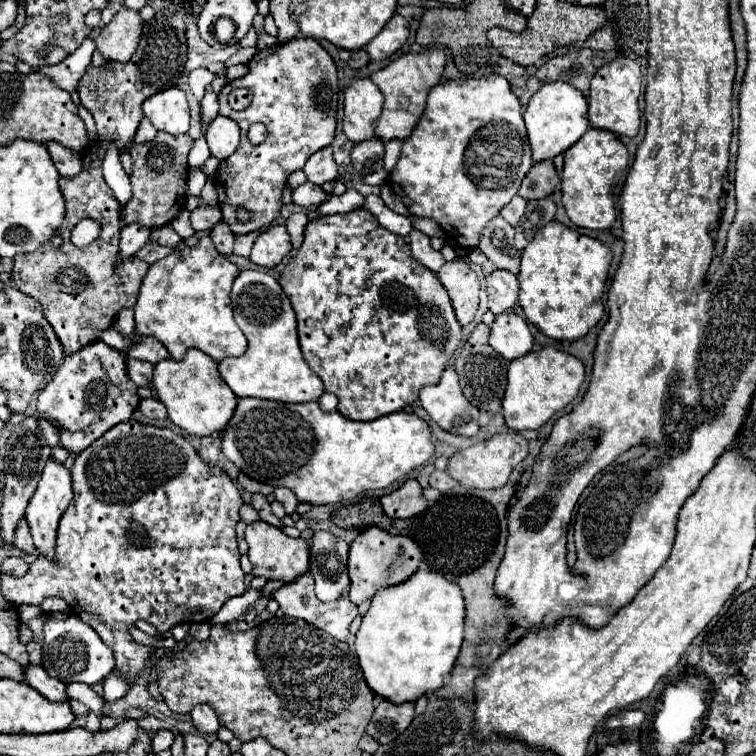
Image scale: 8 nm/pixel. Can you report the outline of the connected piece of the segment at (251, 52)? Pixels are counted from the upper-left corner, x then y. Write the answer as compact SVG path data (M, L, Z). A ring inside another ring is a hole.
M256 47L240 48L224 64L228 68L236 64L248 64L250 59L258 52Z

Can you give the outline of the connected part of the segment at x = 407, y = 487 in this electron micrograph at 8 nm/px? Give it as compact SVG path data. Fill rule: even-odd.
M408 479L400 489L384 495L380 499L382 509L392 519L408 519L422 513L428 501L422 495L422 487L416 479Z

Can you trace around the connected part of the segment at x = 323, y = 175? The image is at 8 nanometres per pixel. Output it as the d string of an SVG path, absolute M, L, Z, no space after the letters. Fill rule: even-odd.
M326 147L326 149L320 149L318 153L314 153L308 159L304 171L306 171L310 183L334 181L338 175L338 167L336 167L334 157L332 157L332 147Z

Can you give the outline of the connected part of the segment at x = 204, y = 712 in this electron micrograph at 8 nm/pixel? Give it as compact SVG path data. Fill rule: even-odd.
M210 705L194 707L190 717L192 717L192 723L198 729L198 733L216 733L220 727L218 717L216 717L214 709L210 709Z

